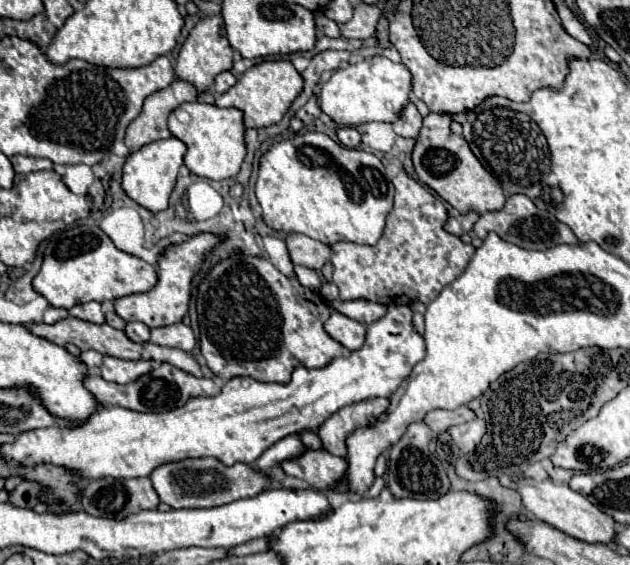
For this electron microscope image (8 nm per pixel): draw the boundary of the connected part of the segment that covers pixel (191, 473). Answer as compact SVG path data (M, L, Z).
M185 459L171 465L161 465L151 473L151 481L155 491L159 493L159 499L173 509L207 509L207 507L219 507L223 503L231 503L235 499L245 499L251 495L259 495L265 485L271 481L271 477L255 471L251 465L237 463L231 467L225 467L217 459Z

